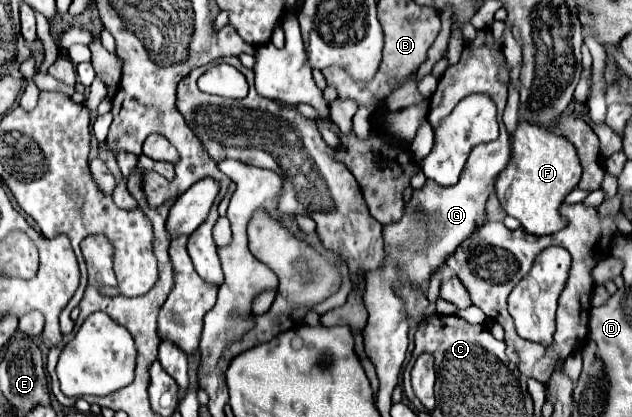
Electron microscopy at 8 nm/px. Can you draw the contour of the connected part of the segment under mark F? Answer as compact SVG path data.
M519 122L513 138L511 138L511 162L499 174L495 192L503 206L503 210L517 218L525 232L533 236L553 234L567 226L567 220L559 214L559 206L563 204L565 196L577 188L582 175L575 146L541 126L533 126L527 122Z

